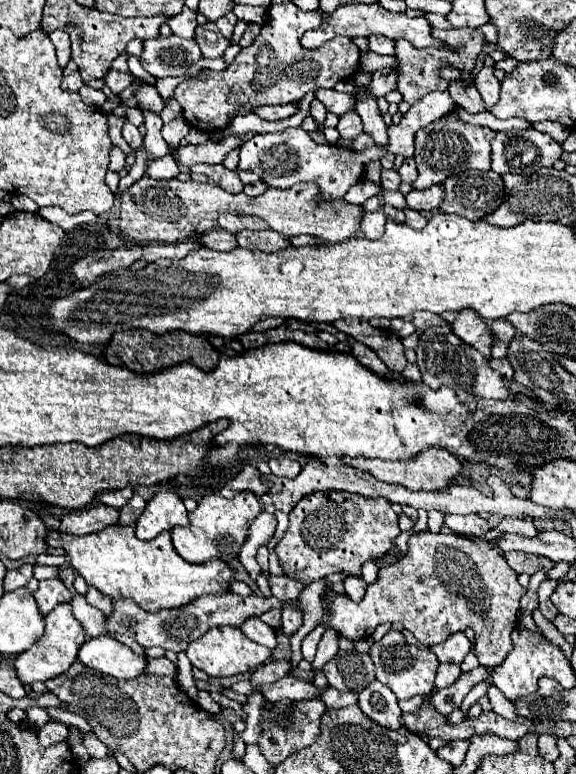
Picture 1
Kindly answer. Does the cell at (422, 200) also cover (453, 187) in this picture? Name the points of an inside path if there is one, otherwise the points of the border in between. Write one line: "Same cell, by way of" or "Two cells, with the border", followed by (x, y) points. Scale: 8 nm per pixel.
Two cells, with the border (438, 211), (438, 207), (441, 206), (442, 201), (444, 200), (443, 189), (441, 184)

